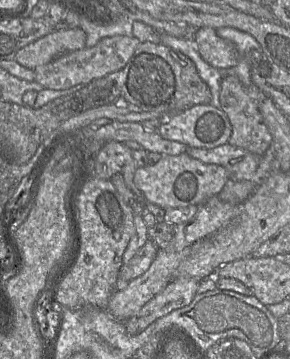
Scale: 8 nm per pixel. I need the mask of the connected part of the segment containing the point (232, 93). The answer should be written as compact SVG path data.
M226 75L221 81L220 109L226 114L232 127L228 143L261 157L270 154L272 146L272 136L259 111L260 102L265 97L267 96L253 83L244 86L235 75Z

